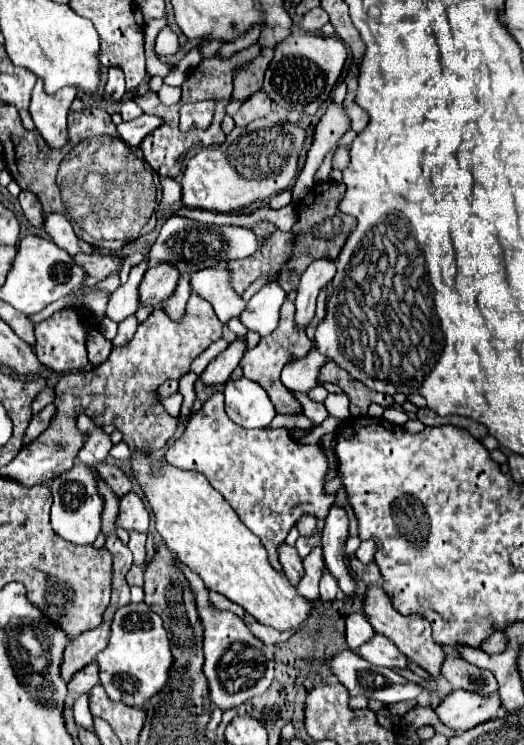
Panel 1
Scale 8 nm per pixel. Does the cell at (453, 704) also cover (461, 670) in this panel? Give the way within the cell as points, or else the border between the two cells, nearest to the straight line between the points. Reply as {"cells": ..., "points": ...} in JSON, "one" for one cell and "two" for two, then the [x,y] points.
{"cells":"two","points":[[453,690],[465,689],[466,691],[479,691],[487,696],[489,694],[493,694],[493,692],[498,692]]}

